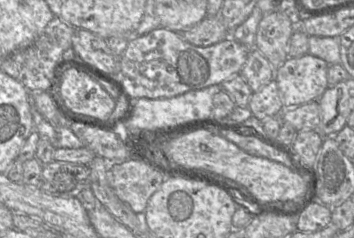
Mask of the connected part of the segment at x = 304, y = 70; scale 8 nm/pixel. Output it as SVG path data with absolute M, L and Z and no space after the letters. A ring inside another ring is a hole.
M307 53L301 57L288 57L274 70L283 109L318 101L329 87L328 66L324 60Z

